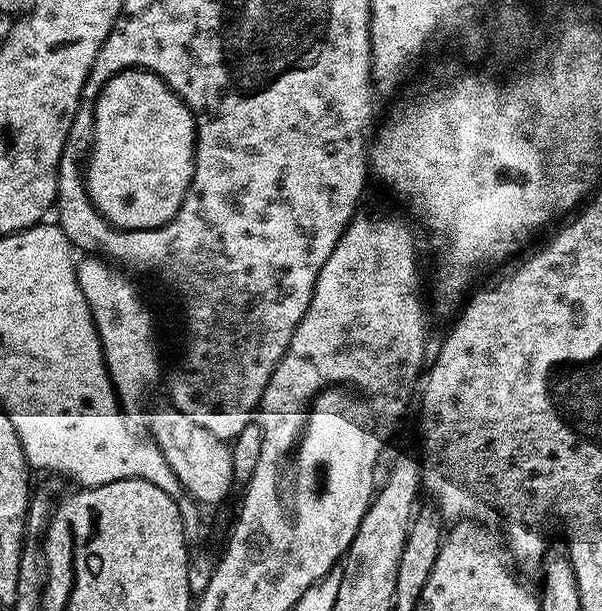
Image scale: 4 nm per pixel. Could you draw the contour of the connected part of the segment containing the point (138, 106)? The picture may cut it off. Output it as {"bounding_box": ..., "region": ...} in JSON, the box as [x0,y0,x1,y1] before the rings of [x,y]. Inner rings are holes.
{"bounding_box":[85,67,196,230],"region":[[[140,67],[121,70],[96,95],[95,142],[85,166],[89,198],[113,226],[153,230],[165,226],[182,206],[193,182],[196,126],[185,102],[157,74]]]}

